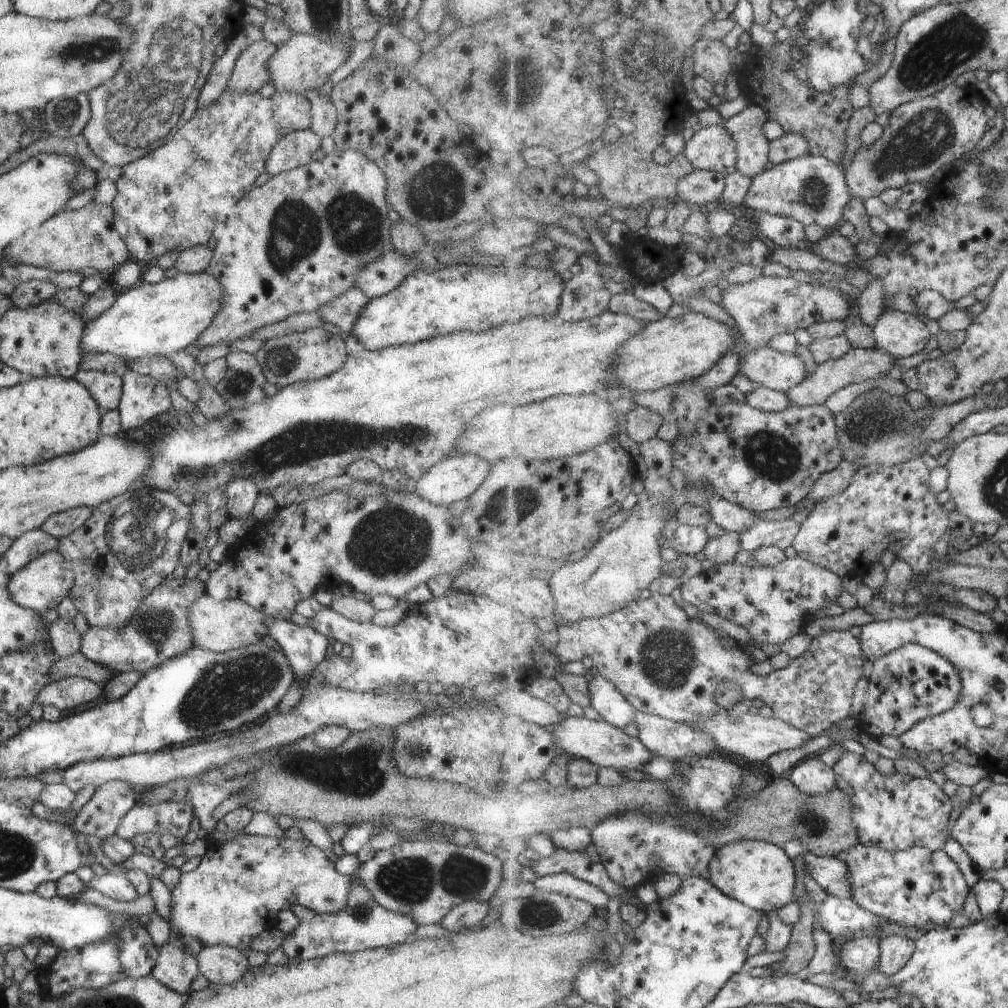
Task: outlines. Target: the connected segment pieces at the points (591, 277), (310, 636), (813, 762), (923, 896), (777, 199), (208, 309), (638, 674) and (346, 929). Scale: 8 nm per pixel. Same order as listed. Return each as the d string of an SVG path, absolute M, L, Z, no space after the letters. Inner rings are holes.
M580 254L580 271L564 283L558 315L569 322L584 321L601 316L610 308L613 294L605 286L598 260L589 254Z
M268 616L266 625L268 626L268 635L279 645L286 660L289 661L294 676L294 681L289 685L274 710L277 713L287 713L290 708L295 708L295 705L302 697L300 694L301 685L304 686L304 682L314 669L314 666L317 666L317 663L320 663L321 659L326 657L327 648L330 648L327 645L329 642L326 642L325 635L313 630L307 624L303 626L294 625L288 619L273 619Z
M809 756L787 774L796 790L811 796L819 796L838 786L836 771L819 757Z
M859 843L841 859L848 866L855 902L901 926L923 928L931 923L935 928L949 926L957 914L963 913L971 892L959 866L942 849L932 851L927 847L916 847L888 851Z
M810 154L774 165L752 180L745 205L756 211L798 220L805 227L819 225L832 230L843 223L845 207L853 198L844 171L828 158Z
M177 273L155 284L139 282L116 296L113 304L83 325L80 338L82 353L93 351L121 357L124 360L144 356L171 357L177 350L184 350L212 321L222 305L220 282L212 274Z
M660 593L651 594L646 599L641 599L633 603L629 608L625 610L615 611L613 614L602 616L601 618L585 619L576 623L570 621L563 621L557 614L554 614L553 620L556 622L557 632L559 634L559 640L557 646L554 648L557 658L554 662L572 663L580 661L589 656L593 660L593 665L598 669L601 675L603 675L609 682L612 682L624 695L628 698L628 701L636 708L637 711L643 711L666 719L673 719L674 721L684 721L685 723L704 723L709 719L712 719L716 714L722 710L722 708L715 702L714 692L717 685L720 682L726 680L732 680L739 685L739 688L743 691L743 698L741 702L732 710L732 715L742 717L747 714L751 708L753 708L753 702L757 698L761 698L765 704L767 704L774 712L774 716L783 719L786 723L792 724L805 732L808 732L813 737L821 737L825 733L835 731L840 724L851 717L851 704L853 704L853 694L855 694L855 688L857 688L857 682L863 678L863 666L865 666L865 660L867 659L863 652L859 638L855 638L849 631L825 631L821 636L812 639L812 643L807 648L807 651L801 654L799 657L790 659L789 665L784 669L778 669L768 675L757 675L751 670L751 658L747 656L747 652L743 650L743 646L735 642L732 646L725 644L719 634L714 628L707 625L701 619L693 619L687 616L687 612L683 610L681 605L678 605L673 596L662 595Z
M351 876L353 882L348 892L349 906L334 913L314 913L299 926L281 937L281 946L288 959L316 959L328 954L347 954L353 951L398 945L405 942L409 934L423 929L410 916L396 913L379 906L360 880Z

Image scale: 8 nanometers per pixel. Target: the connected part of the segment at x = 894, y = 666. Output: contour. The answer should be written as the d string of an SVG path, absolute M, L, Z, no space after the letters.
M917 643L905 645L874 662L864 711L859 716L860 733L875 739L885 735L900 738L918 722L951 710L962 691L962 678L955 668L944 655Z

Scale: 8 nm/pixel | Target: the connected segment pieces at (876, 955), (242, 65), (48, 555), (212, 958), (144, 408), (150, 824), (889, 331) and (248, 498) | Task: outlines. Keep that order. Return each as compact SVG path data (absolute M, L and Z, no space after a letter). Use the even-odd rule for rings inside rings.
M879 937L851 938L851 940L844 942L840 946L842 949L840 952L841 964L846 969L855 970L856 974L867 975L875 972L878 970L882 955L880 939Z
M265 39L247 45L235 59L226 89L245 94L257 92L268 81L266 60L275 49Z
M57 549L37 555L33 560L26 562L11 578L7 580L7 590L10 599L19 606L36 610L42 615L47 608L55 608L64 596L67 596L73 584L74 572L72 564L66 561Z
M227 945L203 947L196 954L198 972L209 983L223 985L237 980L250 968L245 954Z
M131 370L121 375L122 391L118 407L121 431L142 427L149 418L171 406L167 386L151 376Z
M186 796L183 802L165 801L154 805L135 803L121 817L113 835L129 840L133 835L143 833L172 834L181 840L193 816Z
M886 309L872 329L876 348L897 358L926 352L931 332L913 313Z
M234 476L223 489L229 517L241 518L250 514L259 493L252 478Z

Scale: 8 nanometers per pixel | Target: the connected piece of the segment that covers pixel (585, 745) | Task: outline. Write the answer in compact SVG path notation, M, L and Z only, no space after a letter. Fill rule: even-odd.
M582 716L567 717L565 720L552 727L555 741L561 752L567 754L570 759L577 758L588 760L599 768L615 769L618 771L640 770L655 756L640 737L631 737L622 729L609 724L605 719L592 720Z

